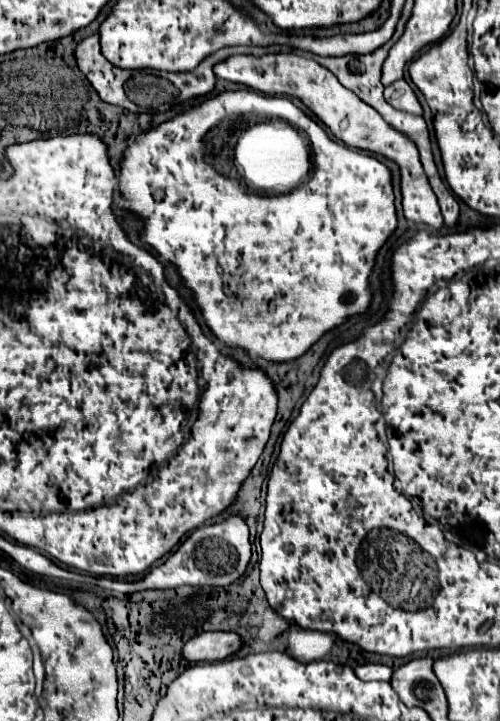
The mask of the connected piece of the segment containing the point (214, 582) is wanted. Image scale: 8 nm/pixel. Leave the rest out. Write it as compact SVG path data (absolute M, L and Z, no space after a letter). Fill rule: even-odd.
M228 516L226 522L208 524L196 528L184 544L160 566L154 566L144 578L134 582L122 582L112 578L100 578L102 582L96 582L102 588L108 588L112 592L138 592L138 590L150 590L150 588L176 588L176 586L228 586L234 580L238 580L248 562L250 562L250 532L242 516Z

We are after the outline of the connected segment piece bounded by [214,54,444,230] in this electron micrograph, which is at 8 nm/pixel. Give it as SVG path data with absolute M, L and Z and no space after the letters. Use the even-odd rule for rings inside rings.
M264 54L264 56L230 56L224 62L214 66L216 78L224 78L236 84L244 84L252 90L276 96L296 96L302 100L302 104L318 116L328 130L346 146L382 154L390 160L394 160L402 170L402 206L404 216L416 224L426 224L434 230L440 230L444 224L444 218L440 214L436 194L430 188L430 182L422 170L418 148L416 144L402 132L394 130L372 106L364 104L352 90L344 88L338 78L328 72L324 66L310 58L302 58L298 54Z

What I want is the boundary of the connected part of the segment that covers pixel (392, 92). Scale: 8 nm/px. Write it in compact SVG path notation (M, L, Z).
M396 80L394 84L386 86L384 98L396 110L404 110L404 112L410 112L410 114L422 114L422 106L420 106L414 90L408 86L406 80Z

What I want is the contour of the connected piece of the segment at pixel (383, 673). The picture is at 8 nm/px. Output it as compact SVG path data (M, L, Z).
M364 664L364 666L358 666L354 670L354 674L364 680L364 682L370 682L370 680L384 680L388 682L392 678L392 668L384 666L384 664Z

